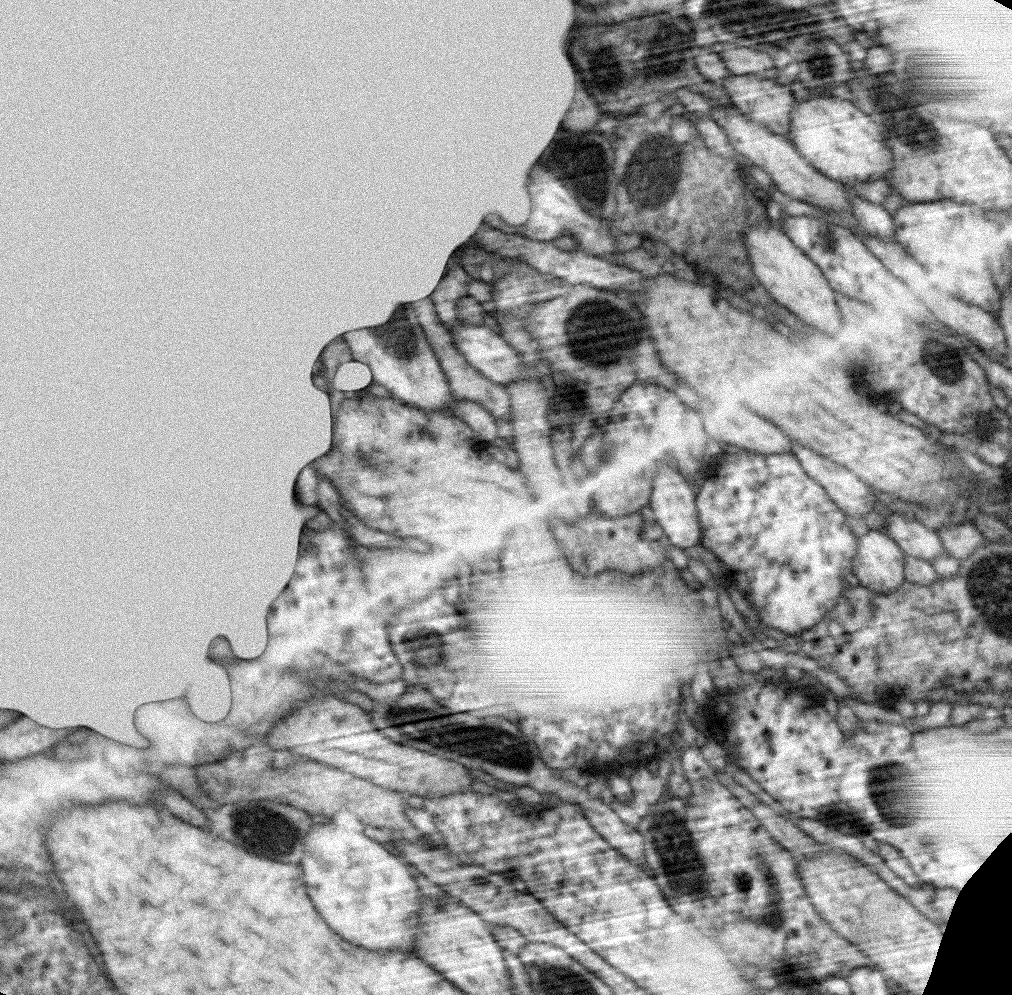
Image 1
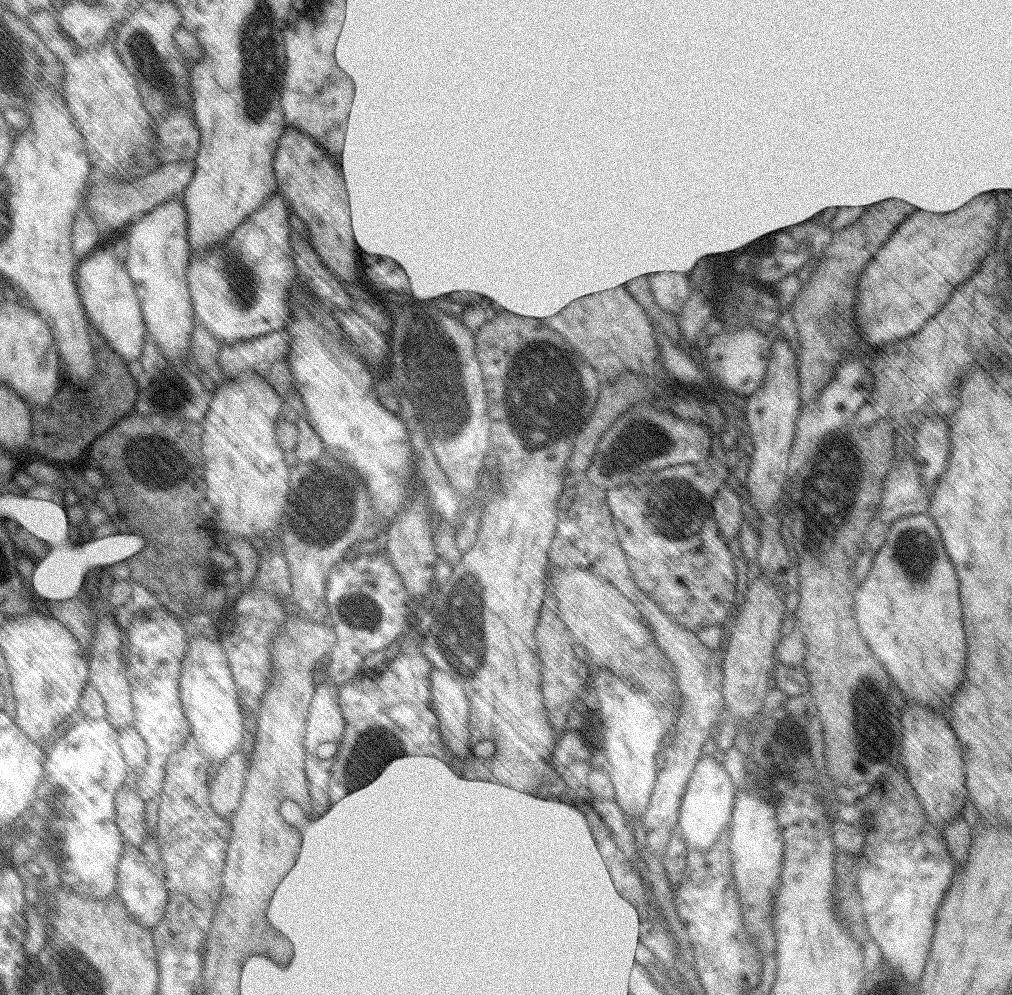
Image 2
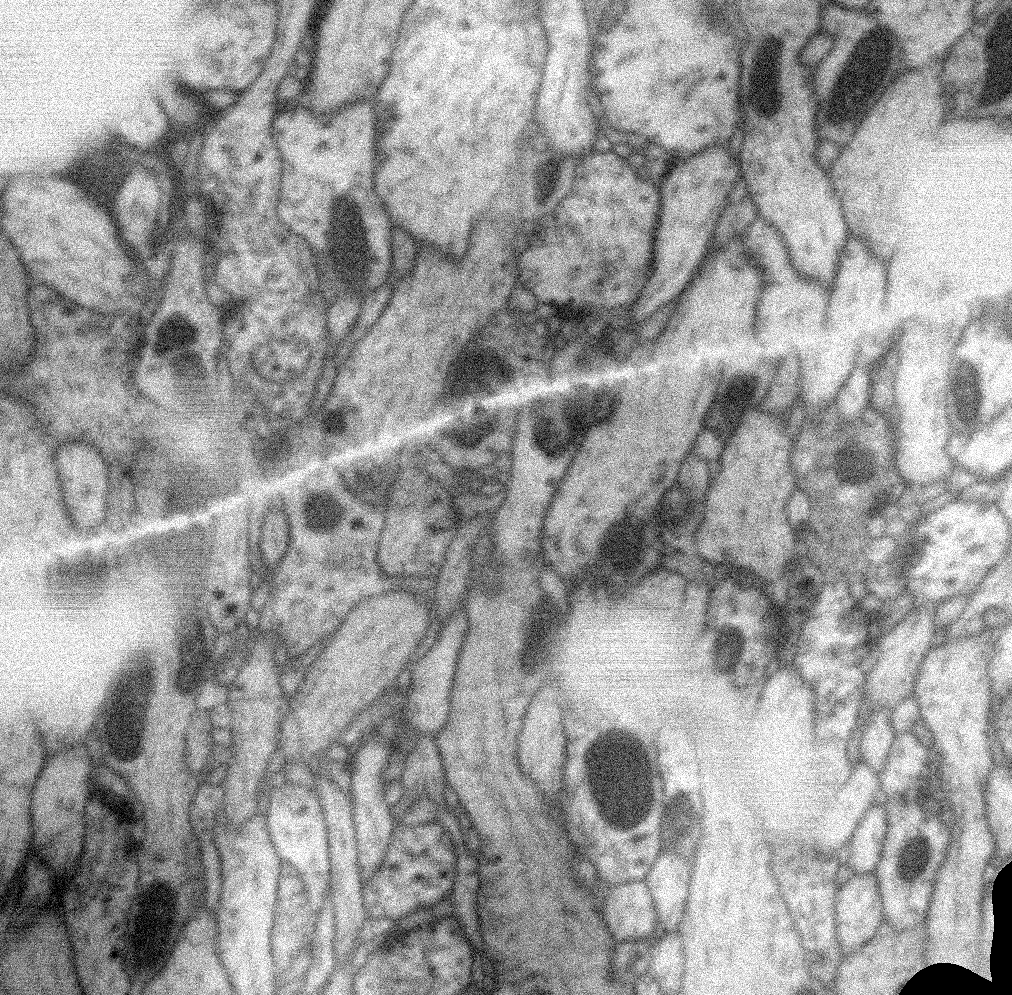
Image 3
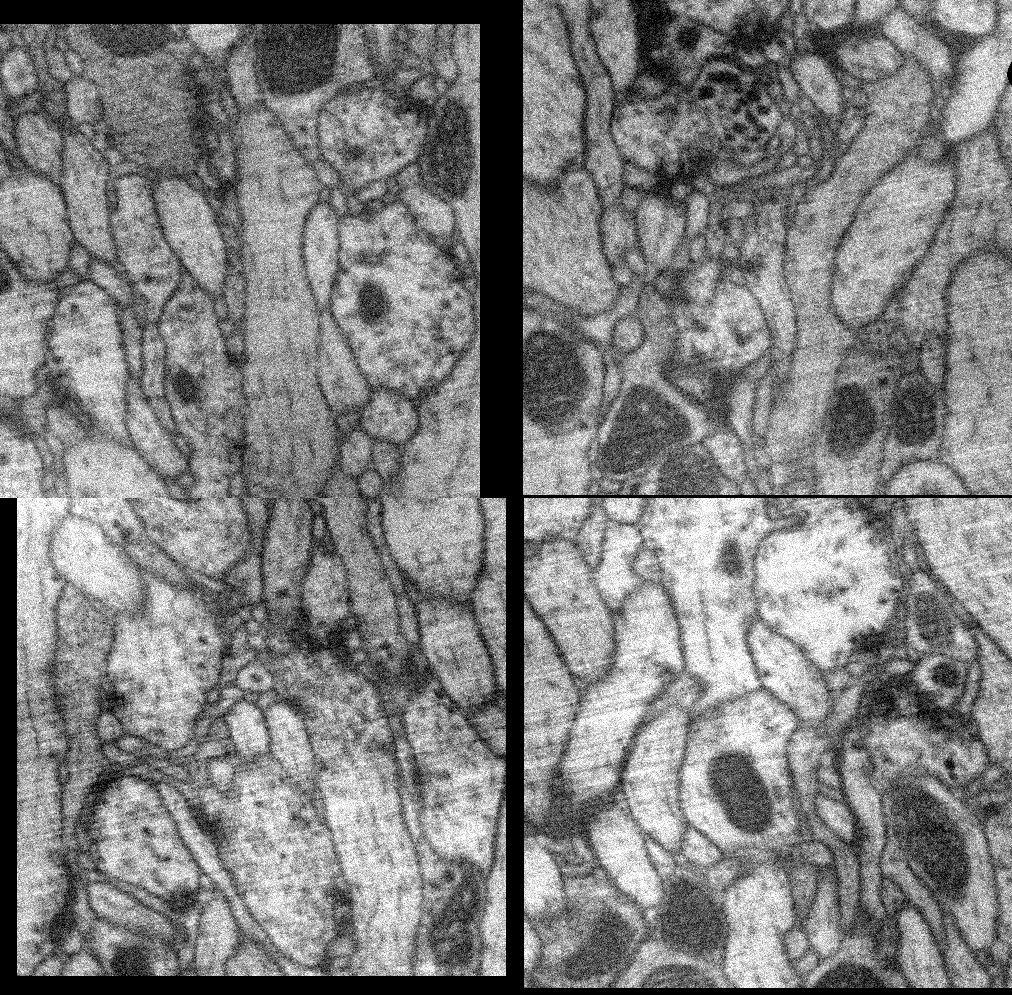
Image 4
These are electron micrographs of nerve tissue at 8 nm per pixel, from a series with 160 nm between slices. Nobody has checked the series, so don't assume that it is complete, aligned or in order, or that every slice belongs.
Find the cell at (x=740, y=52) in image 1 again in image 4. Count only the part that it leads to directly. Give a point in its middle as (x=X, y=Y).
(x=3, y=124)

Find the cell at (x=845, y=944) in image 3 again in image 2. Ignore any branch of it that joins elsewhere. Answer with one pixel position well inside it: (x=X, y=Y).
(x=143, y=894)

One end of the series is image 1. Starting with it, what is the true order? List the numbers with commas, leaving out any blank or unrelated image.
1, 4, 2, 3

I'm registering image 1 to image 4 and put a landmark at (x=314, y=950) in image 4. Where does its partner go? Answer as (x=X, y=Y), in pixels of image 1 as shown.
(x=821, y=955)

